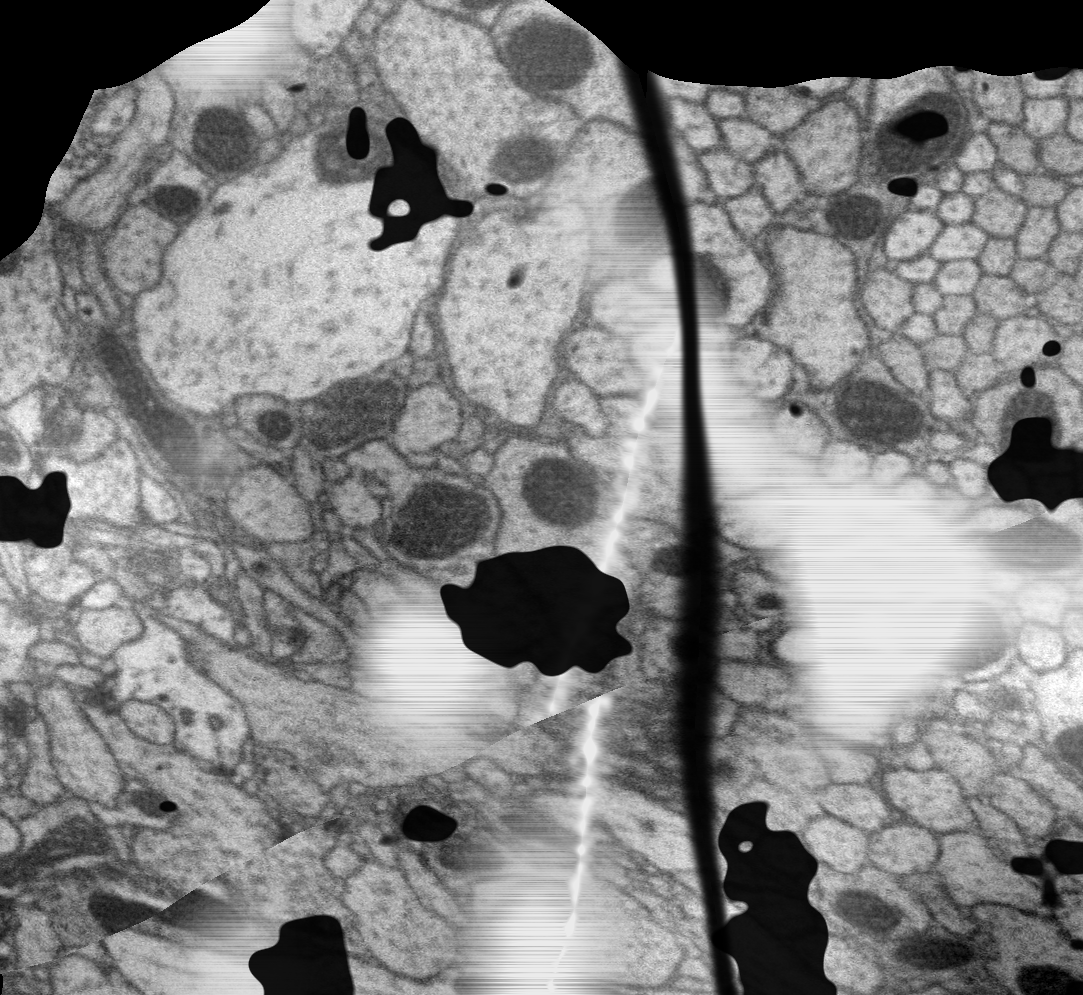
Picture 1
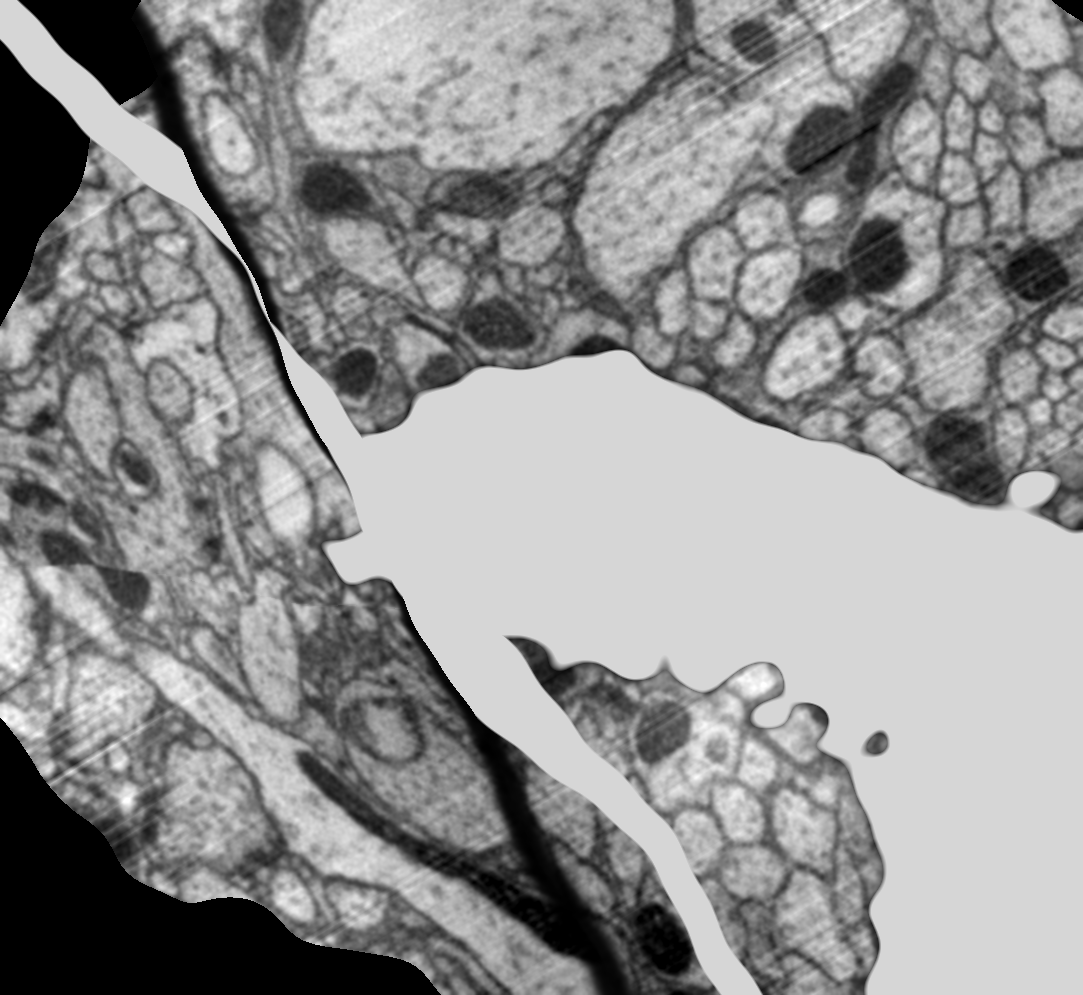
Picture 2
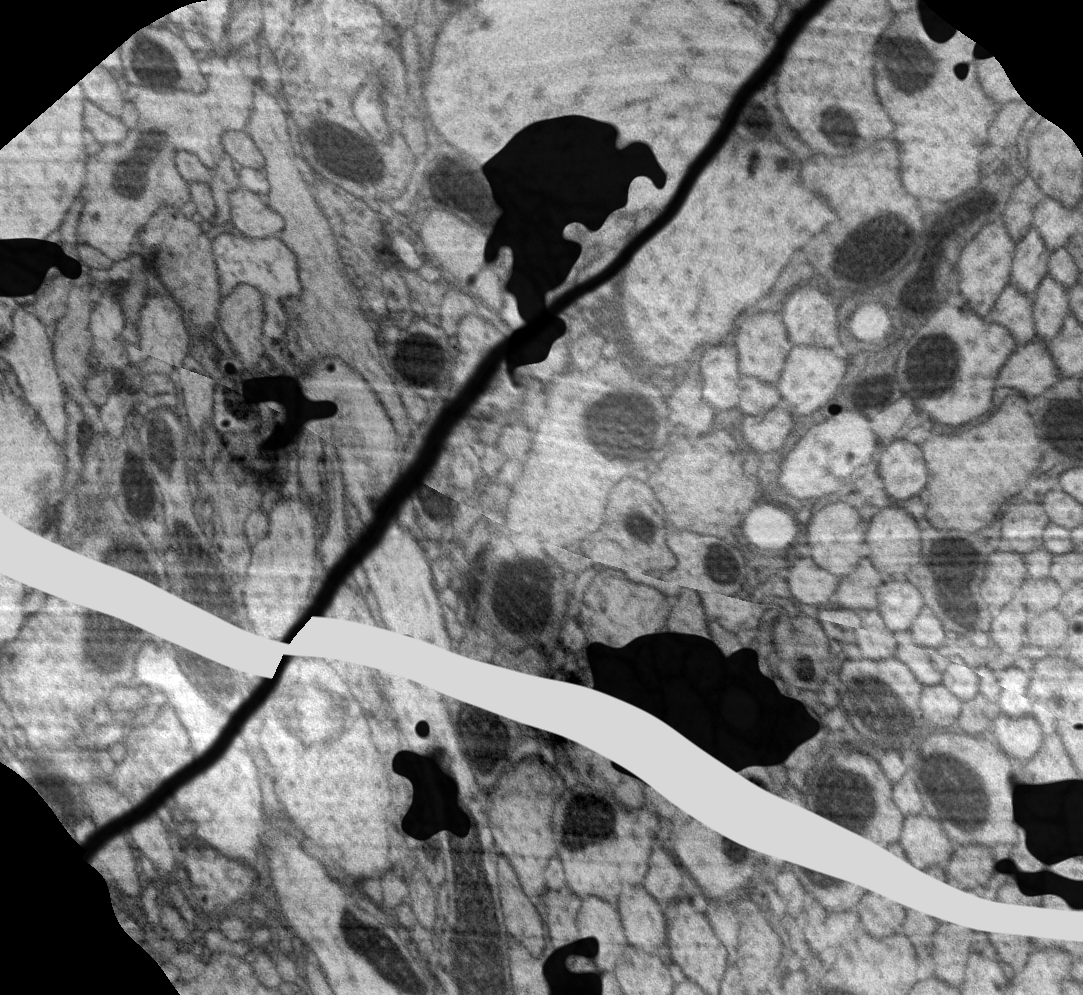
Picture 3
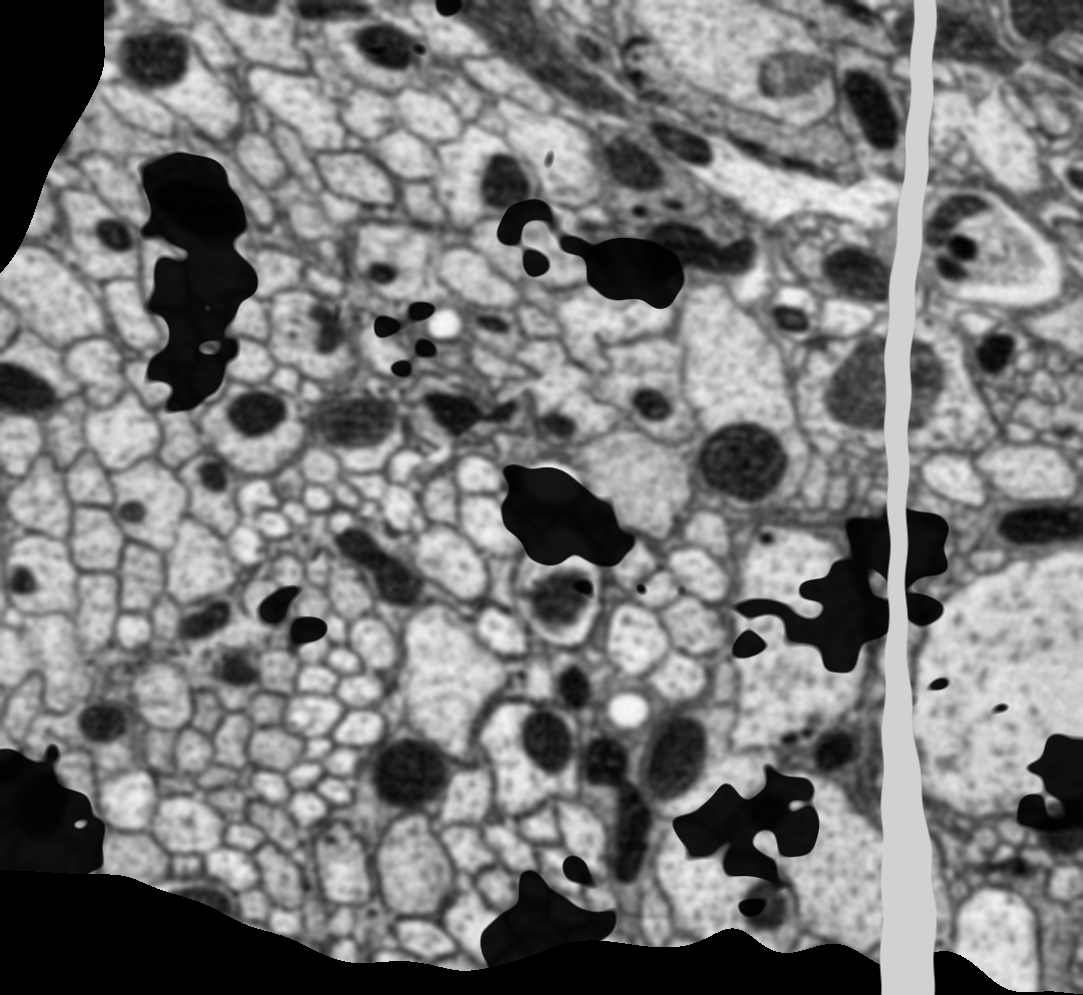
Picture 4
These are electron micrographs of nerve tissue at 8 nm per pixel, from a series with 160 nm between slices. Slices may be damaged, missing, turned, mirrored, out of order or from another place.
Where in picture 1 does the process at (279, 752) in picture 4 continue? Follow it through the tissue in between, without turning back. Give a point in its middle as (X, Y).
(1001, 214)

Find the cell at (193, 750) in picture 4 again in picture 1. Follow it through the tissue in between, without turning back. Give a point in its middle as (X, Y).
(1078, 211)

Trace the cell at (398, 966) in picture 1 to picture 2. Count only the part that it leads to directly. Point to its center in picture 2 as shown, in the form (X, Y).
(270, 659)

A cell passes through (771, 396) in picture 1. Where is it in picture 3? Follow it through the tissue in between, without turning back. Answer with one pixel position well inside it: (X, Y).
(902, 471)

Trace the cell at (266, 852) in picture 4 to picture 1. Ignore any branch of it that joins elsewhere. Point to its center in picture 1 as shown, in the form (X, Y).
(998, 95)

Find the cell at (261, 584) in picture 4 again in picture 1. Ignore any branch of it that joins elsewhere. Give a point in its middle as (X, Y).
(982, 371)

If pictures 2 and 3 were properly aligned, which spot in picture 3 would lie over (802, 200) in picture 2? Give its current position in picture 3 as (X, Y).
(861, 305)

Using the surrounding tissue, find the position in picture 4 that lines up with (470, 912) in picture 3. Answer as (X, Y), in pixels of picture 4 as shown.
(533, 41)

